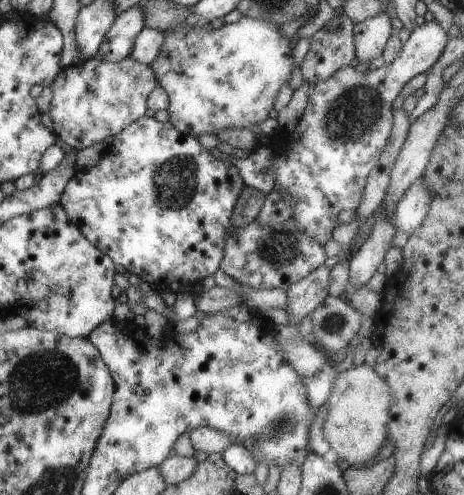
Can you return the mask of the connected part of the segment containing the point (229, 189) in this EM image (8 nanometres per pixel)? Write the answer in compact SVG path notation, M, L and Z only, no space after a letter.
M143 116L136 118L131 124L122 128L121 132L113 136L111 144L105 148L104 153L93 168L77 171L69 178L60 194L58 203L67 213L68 219L77 225L79 232L104 255L109 256L115 264L121 264L125 270L136 274L140 280L145 281L156 291L165 286L177 293L184 292L185 285L195 284L195 282L203 280L205 276L212 275L218 269L219 261L223 256L224 240L232 226L230 223L232 210L243 187L244 183L237 173L237 168L225 159L214 158L207 149L201 146L196 136L180 134L169 122L162 123L153 117Z

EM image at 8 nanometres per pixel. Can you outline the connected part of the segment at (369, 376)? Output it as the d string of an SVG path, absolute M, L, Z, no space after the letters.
M355 365L340 373L334 374L333 387L324 401L327 414L325 416L322 434L329 443L327 446L337 454L341 460L346 460L351 467L361 467L371 458L376 458L377 451L381 449L386 441L386 424L389 420L389 391L385 381L377 376L374 369L368 365Z

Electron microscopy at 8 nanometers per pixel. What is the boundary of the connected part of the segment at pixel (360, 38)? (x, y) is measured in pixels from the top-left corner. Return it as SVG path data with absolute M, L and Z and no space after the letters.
M382 6L382 10L375 16L354 23L352 33L354 53L358 62L374 64L374 60L382 55L385 43L394 31Z

